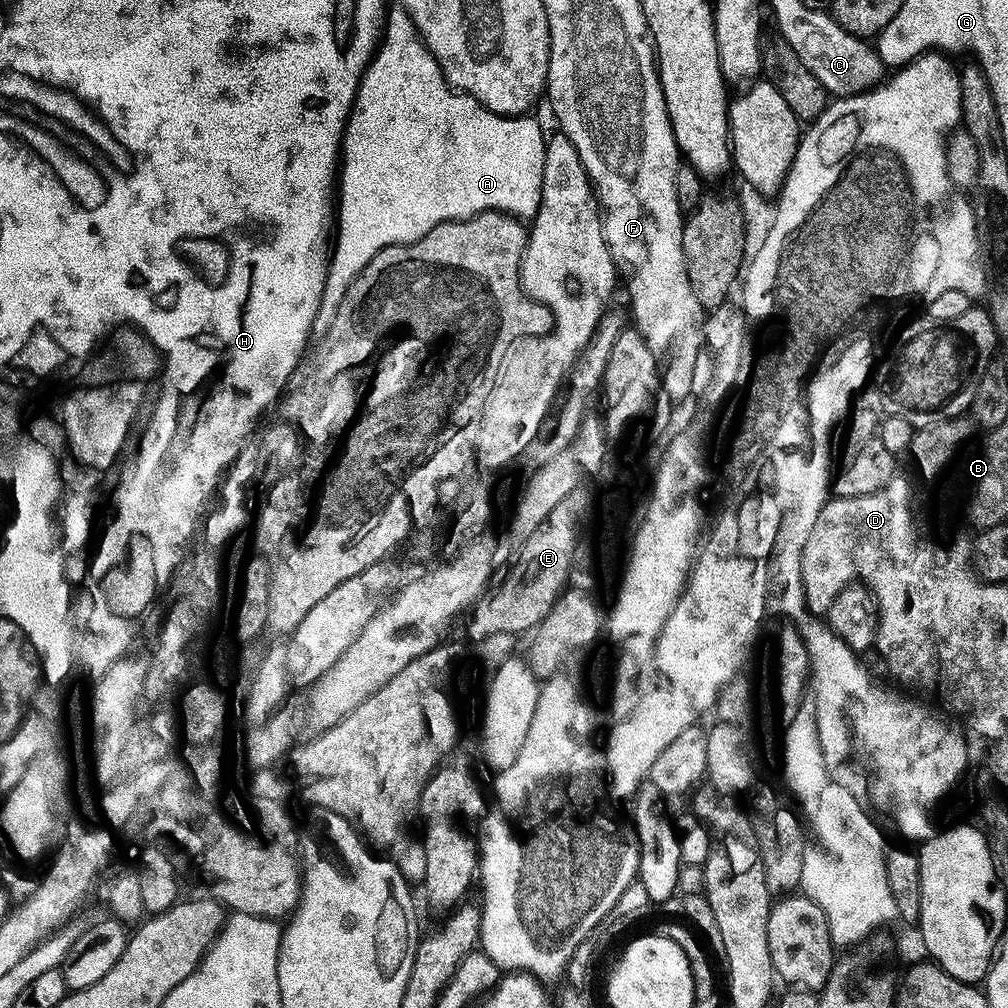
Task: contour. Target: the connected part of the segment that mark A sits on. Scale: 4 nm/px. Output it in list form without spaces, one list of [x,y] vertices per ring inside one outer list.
[[[402,6],[393,7],[391,11],[387,13],[386,23],[382,28],[382,39],[376,49],[375,56],[372,57],[372,61],[368,63],[368,69],[364,71],[364,77],[360,79],[360,89],[356,94],[356,100],[352,103],[352,113],[348,115],[348,124],[344,127],[344,142],[342,145],[342,163],[338,168],[338,215],[334,220],[334,247],[330,252],[330,263],[328,265],[328,279],[325,282],[323,300],[320,303],[320,311],[316,314],[316,320],[314,323],[314,332],[317,337],[322,338],[330,330],[330,326],[334,322],[334,318],[338,314],[338,306],[342,306],[342,298],[346,294],[346,290],[350,290],[350,286],[354,282],[354,278],[358,278],[358,274],[362,274],[362,270],[366,270],[366,266],[370,266],[370,262],[374,258],[378,258],[378,254],[382,254],[382,250],[390,250],[391,248],[397,248],[403,244],[413,244],[418,242],[422,238],[426,238],[426,234],[430,234],[430,230],[434,230],[438,226],[443,224],[449,224],[455,220],[469,220],[475,216],[482,215],[483,212],[502,212],[506,216],[515,216],[517,220],[521,222],[531,222],[535,220],[538,210],[542,206],[542,194],[544,193],[544,167],[546,166],[546,154],[548,153],[548,140],[544,132],[540,129],[540,124],[536,120],[531,120],[531,115],[525,114],[522,116],[500,116],[497,112],[491,112],[489,108],[482,102],[478,102],[474,97],[467,96],[464,92],[458,92],[456,89],[451,88],[444,78],[444,72],[438,66],[438,62],[434,58],[434,54],[431,50],[424,45],[424,40],[420,37],[420,31],[416,29],[416,23],[412,21],[408,11]]]

